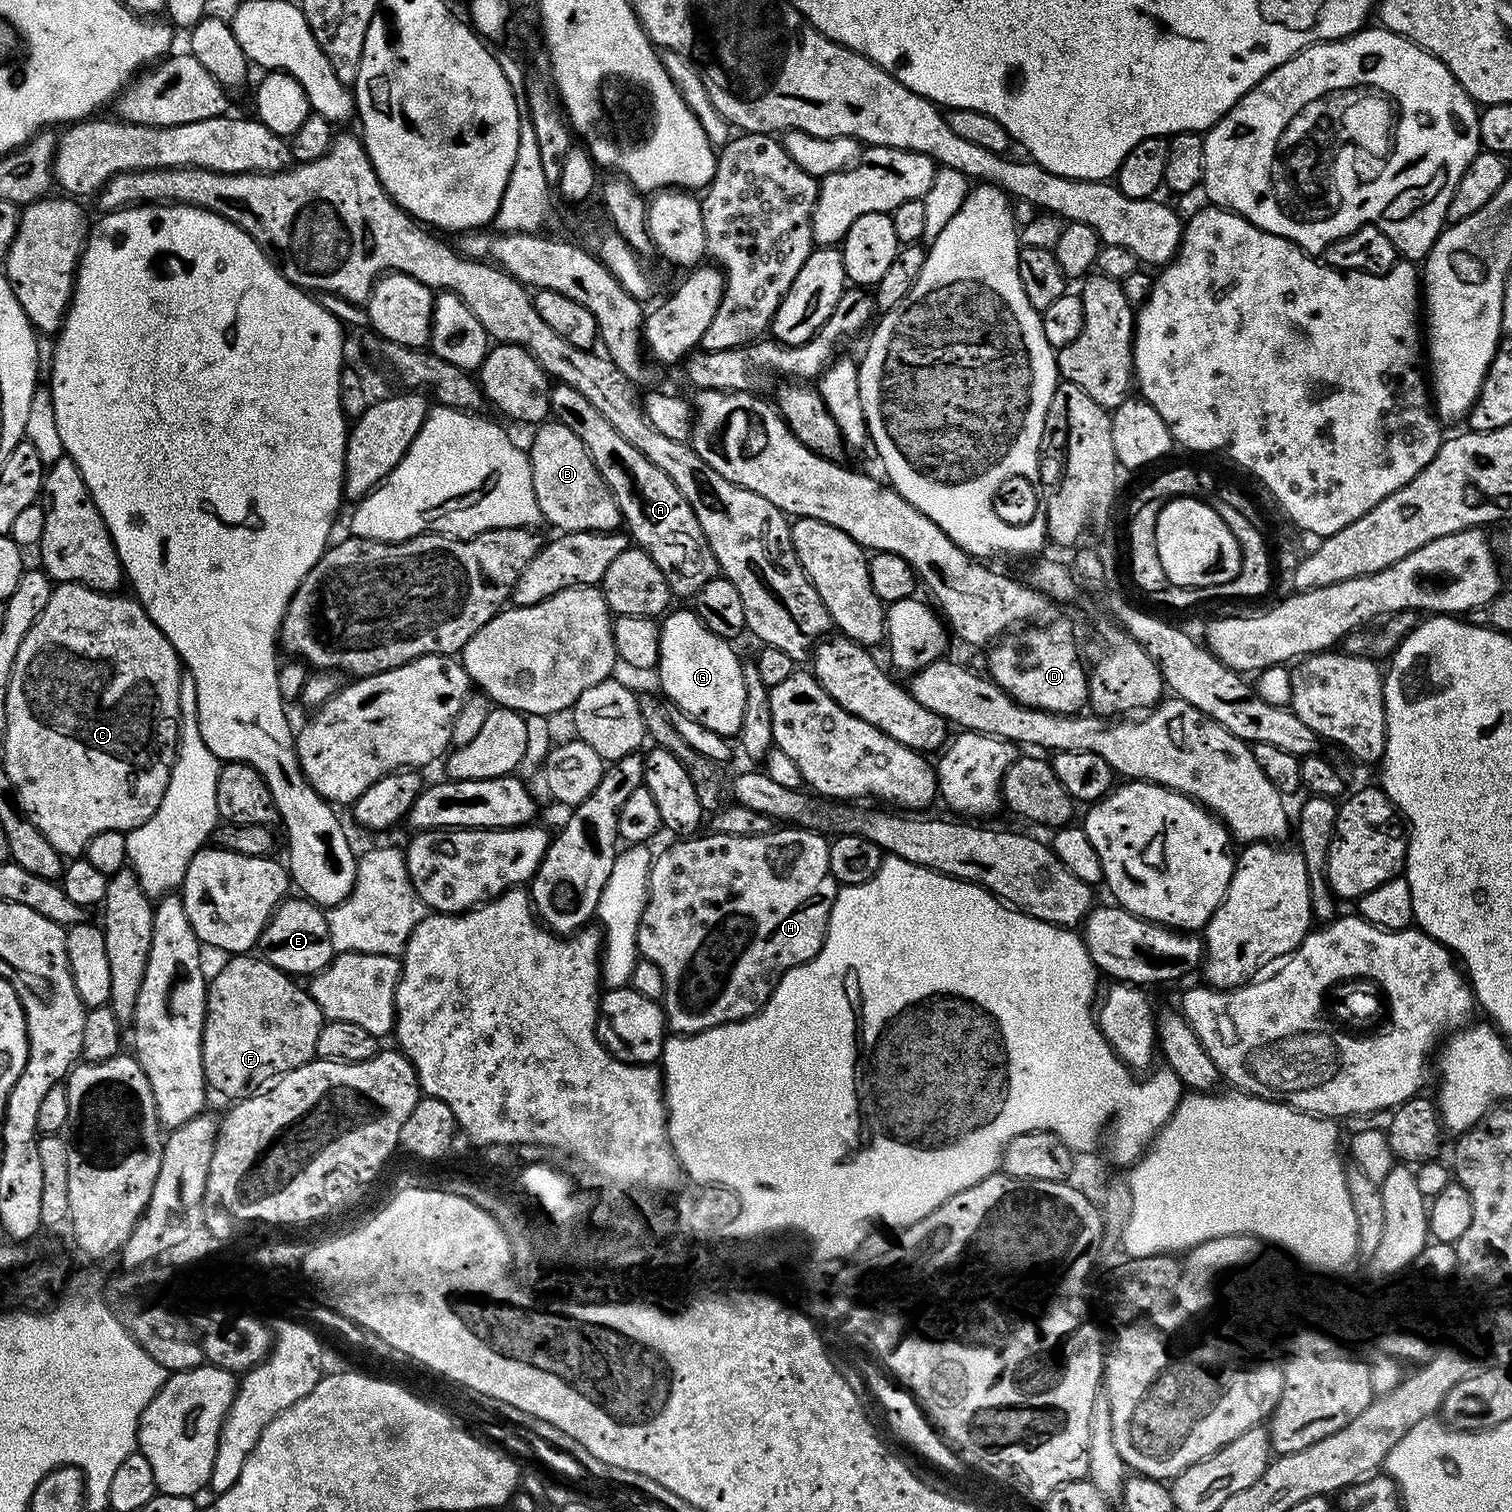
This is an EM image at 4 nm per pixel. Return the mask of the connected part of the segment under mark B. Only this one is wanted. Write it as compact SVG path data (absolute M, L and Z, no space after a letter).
M555 422L541 423L533 432L532 448L527 453L541 517L561 533L617 531L622 521L616 499L582 446L582 438L570 426Z

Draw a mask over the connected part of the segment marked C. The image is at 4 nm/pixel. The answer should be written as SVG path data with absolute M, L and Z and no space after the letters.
M56 584L50 594L50 602L46 602L46 610L42 610L34 626L30 626L30 634L26 634L26 638L22 638L22 646L18 646L18 658L14 658L14 670L6 690L6 738L2 741L2 762L6 766L6 774L10 774L10 782L14 782L20 807L34 822L34 826L46 834L46 842L50 842L50 846L54 846L54 850L58 850L65 858L79 857L94 834L106 834L106 830L127 834L149 820L158 810L162 794L166 794L172 764L176 760L180 739L178 690L182 661L162 630L158 630L156 623L146 614L139 600L127 600L120 595L95 592L93 588L81 584Z

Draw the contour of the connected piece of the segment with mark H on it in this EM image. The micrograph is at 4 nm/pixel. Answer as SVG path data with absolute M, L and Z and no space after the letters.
M780 826L777 830L770 830L766 834L761 836L731 836L730 834L718 834L712 832L704 836L705 834L696 834L691 838L680 838L672 844L669 848L664 848L659 853L655 853L652 861L652 868L649 870L649 884L648 884L648 901L641 916L641 924L637 930L637 946L639 948L639 955L643 959L649 960L654 965L658 966L658 970L661 971L662 978L664 979L664 997L662 999L662 1007L664 1009L664 1015L668 1021L668 1027L673 1033L683 1034L684 1036L692 1036L696 1032L702 1030L710 1030L711 1028L717 1028L723 1024L735 1024L737 1020L745 1020L748 1016L755 1016L757 1012L763 1008L764 1003L772 997L772 992L778 986L778 982L792 969L799 964L805 964L810 962L817 954L822 950L824 945L824 939L828 933L828 919L830 918L830 910L834 906L836 901L836 893L838 891L838 885L836 879L832 877L832 871L830 870L830 854L828 853L829 841L825 839L819 832L811 832L808 828L797 828L795 826Z

